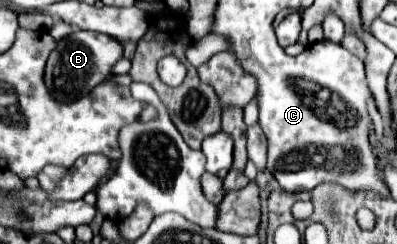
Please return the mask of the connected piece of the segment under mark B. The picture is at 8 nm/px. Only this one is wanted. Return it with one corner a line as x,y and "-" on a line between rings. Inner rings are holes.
80,30
62,38
56,50
50,54
46,64
46,86
58,102
76,102
86,96
94,86
98,86
112,70
112,66
122,58
124,44
116,38
100,32

